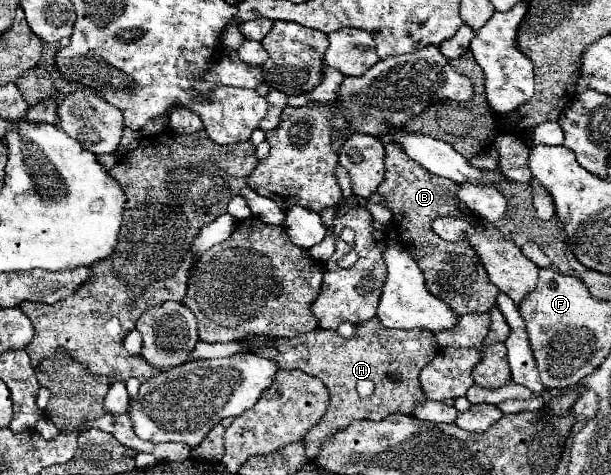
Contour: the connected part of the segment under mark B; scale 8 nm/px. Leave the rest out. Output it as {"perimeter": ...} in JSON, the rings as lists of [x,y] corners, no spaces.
{"perimeter":[[[386,144],[384,150],[386,150],[386,158],[384,158],[386,174],[376,192],[384,200],[382,206],[386,206],[394,216],[394,226],[398,230],[402,246],[408,248],[410,256],[414,256],[418,266],[422,268],[426,278],[426,288],[436,298],[442,298],[460,316],[470,312],[488,312],[496,304],[496,296],[500,290],[488,280],[484,266],[482,262],[478,262],[478,256],[474,254],[474,250],[470,250],[466,242],[458,242],[458,244],[442,242],[442,238],[438,238],[430,230],[430,222],[438,216],[458,216],[458,218],[472,216],[472,212],[468,214],[466,206],[458,202],[458,196],[456,196],[458,186],[414,164],[394,144]]]}

